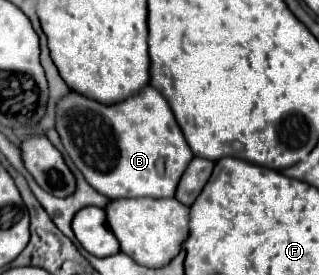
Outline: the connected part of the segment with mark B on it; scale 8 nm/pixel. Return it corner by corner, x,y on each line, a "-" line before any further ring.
152,86
114,106
104,106
78,92
70,92
58,102
56,130
88,184
110,200
174,198
178,178
182,178
182,170
194,158
166,98

